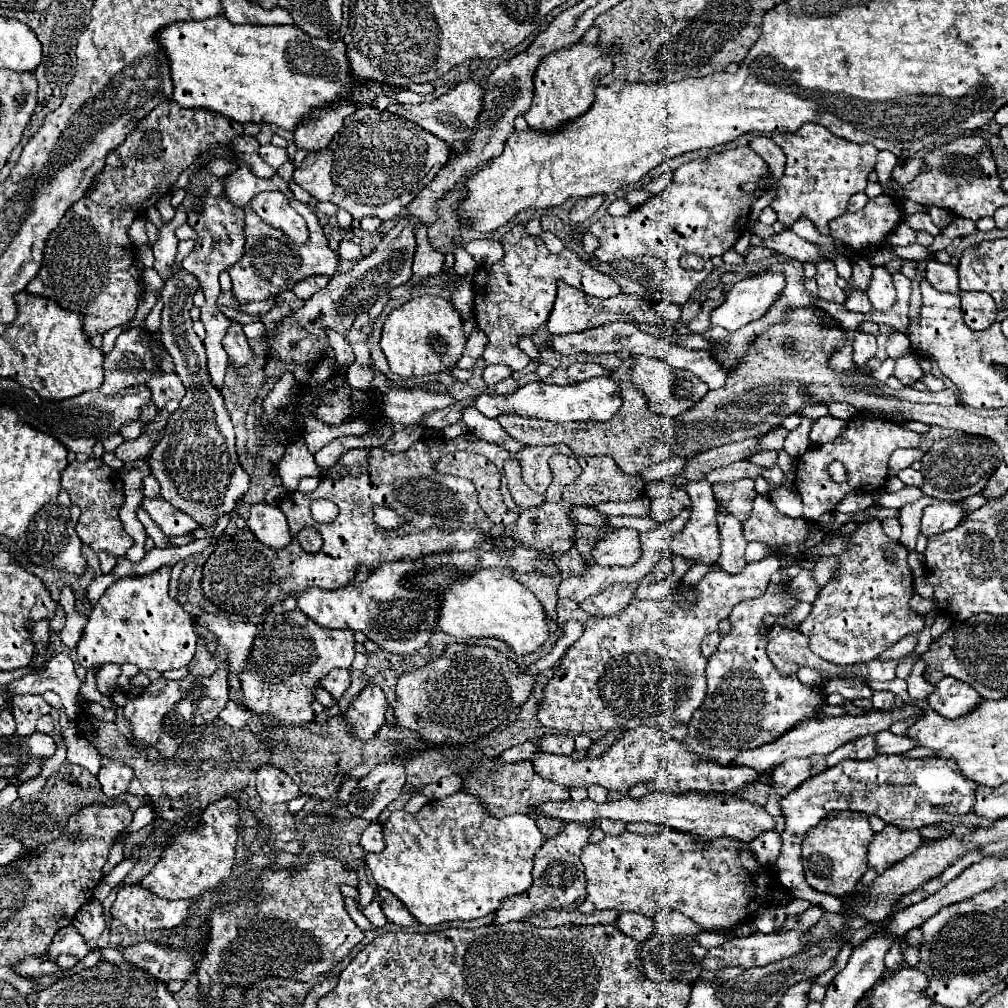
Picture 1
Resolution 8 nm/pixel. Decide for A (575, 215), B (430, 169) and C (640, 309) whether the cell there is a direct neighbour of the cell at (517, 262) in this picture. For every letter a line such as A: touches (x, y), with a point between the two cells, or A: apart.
A: apart
B: apart
C: touches (578, 289)

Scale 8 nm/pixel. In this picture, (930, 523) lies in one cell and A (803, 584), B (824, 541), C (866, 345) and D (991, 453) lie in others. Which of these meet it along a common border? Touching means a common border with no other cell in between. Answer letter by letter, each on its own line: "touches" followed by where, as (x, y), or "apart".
A: apart
B: apart
C: apart
D: touches (951, 501)

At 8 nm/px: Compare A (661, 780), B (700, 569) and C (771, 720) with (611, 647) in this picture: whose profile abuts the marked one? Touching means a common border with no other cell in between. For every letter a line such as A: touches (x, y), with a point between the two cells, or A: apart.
A: touches (647, 726)
B: touches (706, 573)
C: touches (705, 692)

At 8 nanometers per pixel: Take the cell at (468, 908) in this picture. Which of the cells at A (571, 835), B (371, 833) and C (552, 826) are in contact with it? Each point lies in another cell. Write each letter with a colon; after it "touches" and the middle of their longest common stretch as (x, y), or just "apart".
A: touches (530, 884)
B: touches (383, 842)
C: touches (538, 827)

